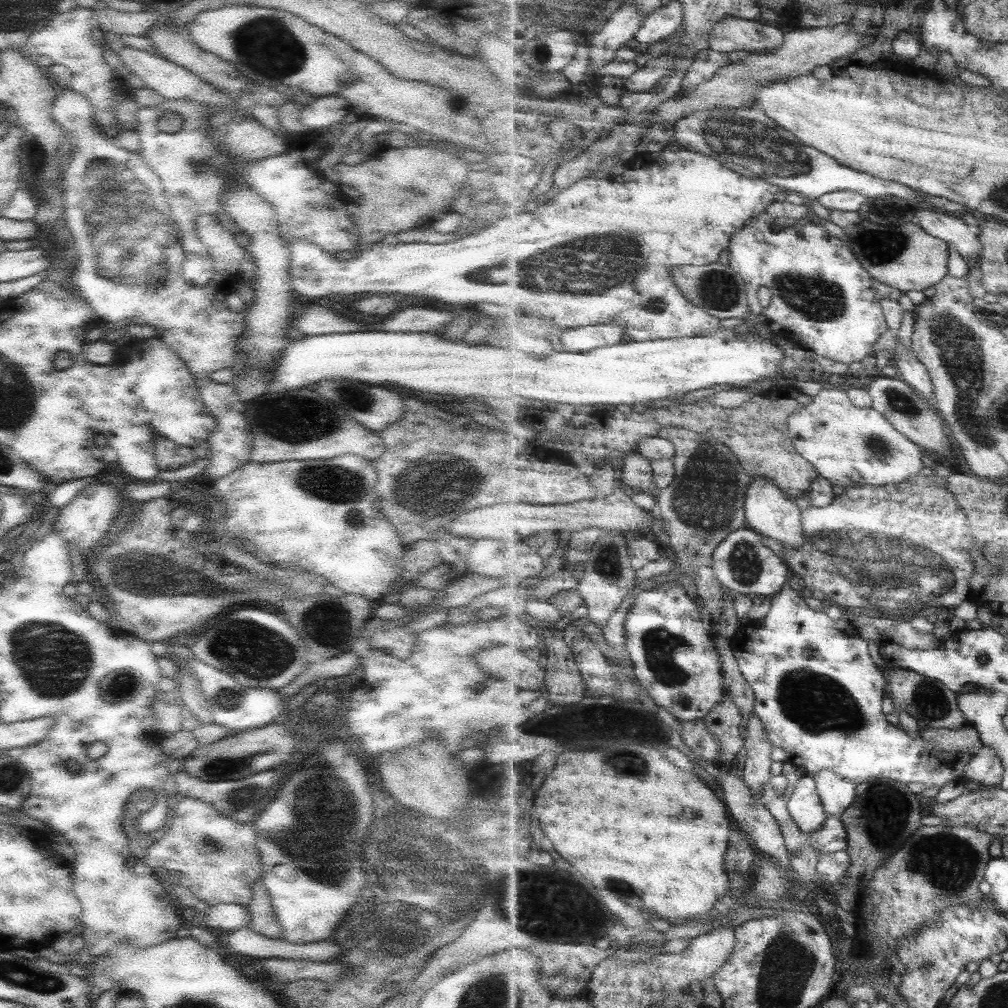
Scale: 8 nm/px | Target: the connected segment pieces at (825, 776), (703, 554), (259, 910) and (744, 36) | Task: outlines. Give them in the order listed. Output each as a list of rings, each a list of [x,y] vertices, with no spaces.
[[[825,770],[815,776],[825,812],[843,814],[856,799],[856,784],[836,772]]]
[[[661,427],[657,436],[673,441],[676,446],[674,463],[676,475],[669,486],[660,490],[656,511],[665,524],[663,539],[674,552],[674,564],[680,572],[690,575],[697,592],[698,605],[704,623],[717,637],[718,620],[723,606],[723,585],[713,570],[715,549],[733,532],[747,528],[744,509],[747,490],[754,479],[749,476],[739,459],[727,444],[710,434],[699,434],[692,430]]]
[[[261,880],[251,885],[252,897],[248,906],[250,923],[248,927],[257,934],[269,938],[282,938],[282,930],[277,922],[272,904]]]
[[[725,18],[716,24],[711,31],[710,48],[717,52],[735,52],[747,50],[756,53],[757,50],[779,48],[786,33],[775,26],[767,25],[761,20]]]

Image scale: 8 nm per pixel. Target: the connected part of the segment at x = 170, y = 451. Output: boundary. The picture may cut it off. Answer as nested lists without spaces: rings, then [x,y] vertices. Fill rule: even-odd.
[[[156,436],[154,440],[154,457],[159,471],[177,470],[197,458],[191,446],[178,446],[168,438]]]

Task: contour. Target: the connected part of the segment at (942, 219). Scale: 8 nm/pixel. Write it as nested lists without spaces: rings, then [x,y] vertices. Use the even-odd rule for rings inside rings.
[[[917,206],[914,222],[931,236],[945,240],[955,250],[959,250],[967,260],[970,272],[977,274],[980,253],[983,252],[979,232],[954,214],[941,214],[941,212],[937,214],[937,212],[939,211],[925,210],[922,206]]]

